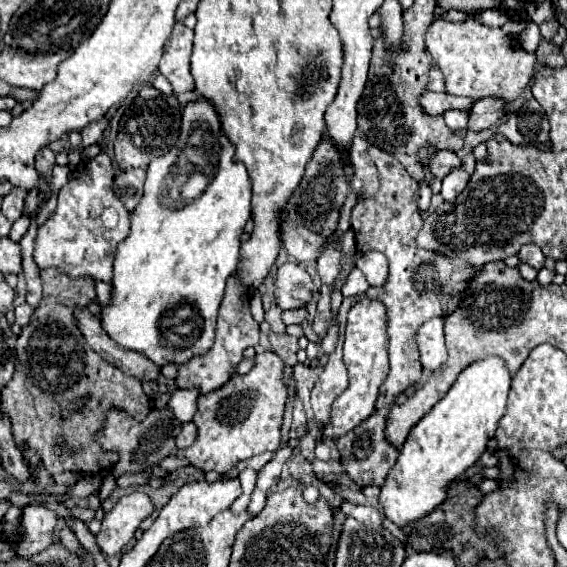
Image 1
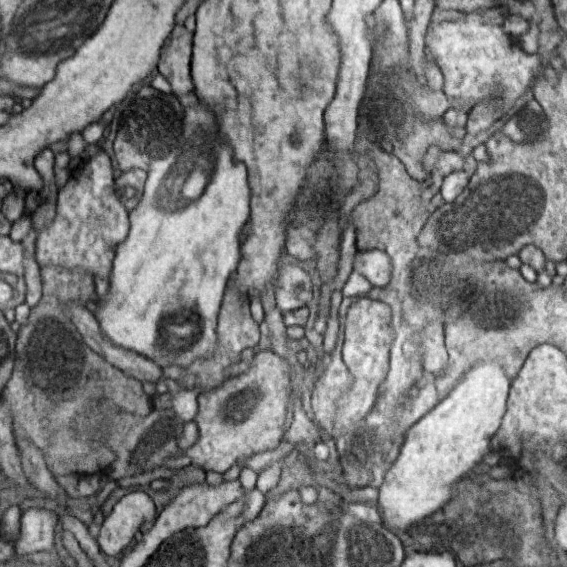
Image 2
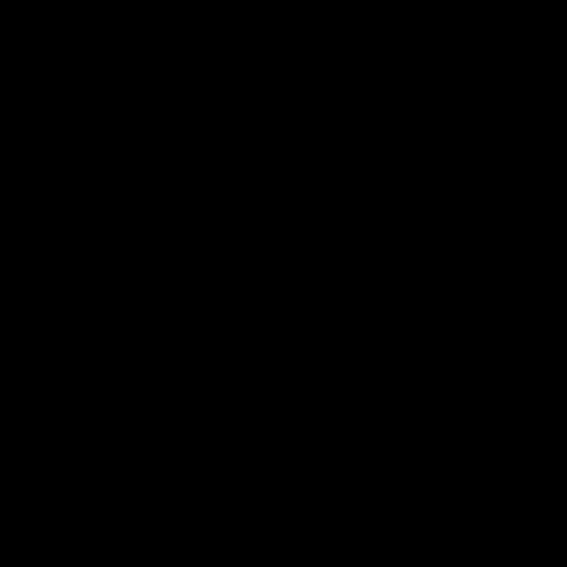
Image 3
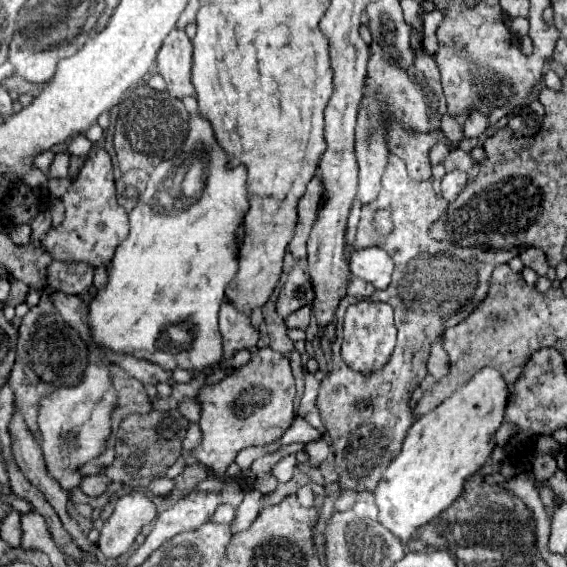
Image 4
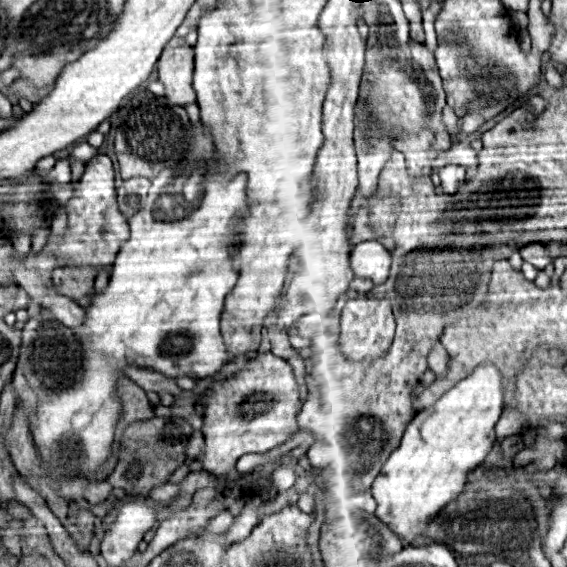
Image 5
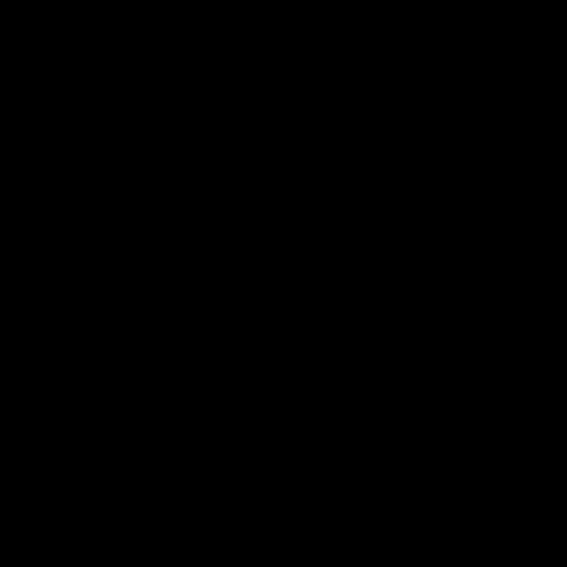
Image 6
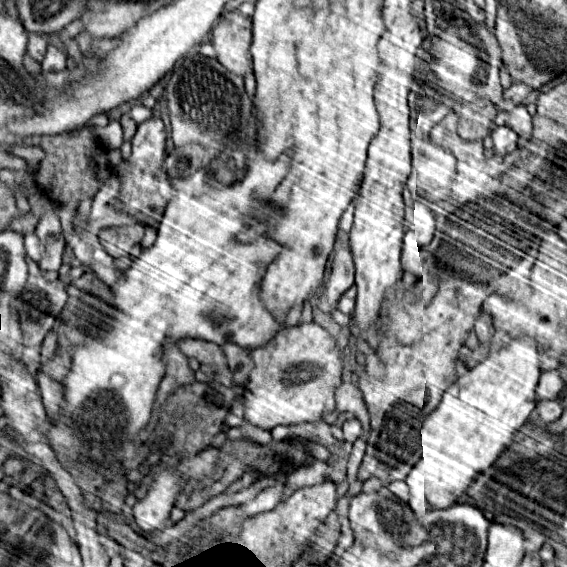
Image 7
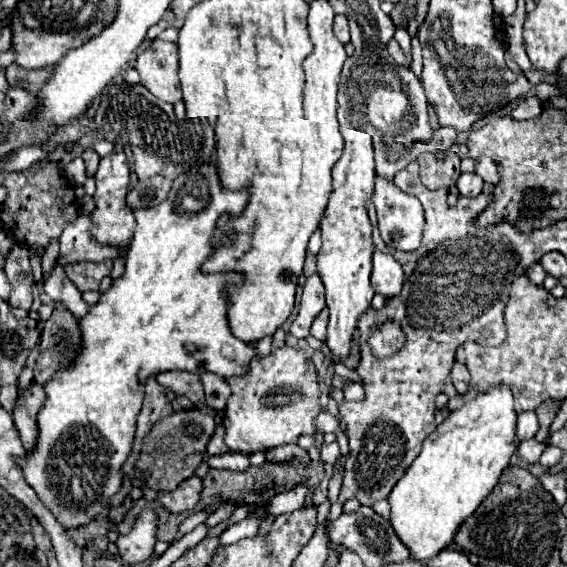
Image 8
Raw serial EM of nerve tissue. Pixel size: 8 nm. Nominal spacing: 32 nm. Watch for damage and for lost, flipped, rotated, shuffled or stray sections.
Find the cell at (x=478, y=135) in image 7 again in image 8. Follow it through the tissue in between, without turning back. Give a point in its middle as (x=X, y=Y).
(x=436, y=175)

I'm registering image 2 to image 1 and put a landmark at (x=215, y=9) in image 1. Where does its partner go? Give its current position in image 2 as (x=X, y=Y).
(x=215, y=9)

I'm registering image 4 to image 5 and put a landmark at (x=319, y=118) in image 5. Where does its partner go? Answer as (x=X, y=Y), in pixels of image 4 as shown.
(x=320, y=124)

